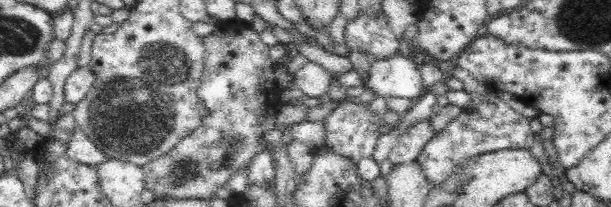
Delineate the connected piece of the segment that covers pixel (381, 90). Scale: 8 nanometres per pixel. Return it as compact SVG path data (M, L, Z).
M405 44L393 56L376 60L370 71L367 90L372 90L379 96L407 98L416 101L424 93L422 75L413 56L408 52L411 48Z

